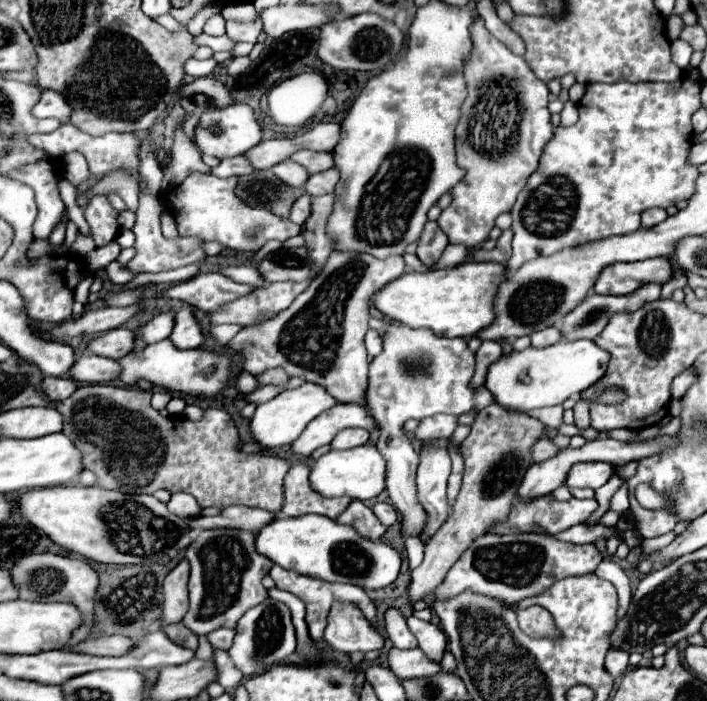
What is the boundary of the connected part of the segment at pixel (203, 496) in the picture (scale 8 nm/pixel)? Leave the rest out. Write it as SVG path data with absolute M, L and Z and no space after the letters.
M84 384L66 400L66 416L74 412L72 418L66 418L66 434L82 438L70 438L84 456L84 468L92 470L98 476L98 486L120 490L126 494L154 494L158 488L174 492L192 494L202 508L226 508L230 504L244 504L266 508L270 512L280 512L284 476L290 468L290 462L268 456L268 454L242 454L238 452L238 430L228 416L228 412L218 408L208 408L204 418L190 422L184 416L160 416L158 410L150 406L152 392L140 390L138 386L112 386L112 384Z

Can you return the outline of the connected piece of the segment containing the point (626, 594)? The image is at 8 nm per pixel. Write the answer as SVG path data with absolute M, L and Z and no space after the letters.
M602 562L598 568L596 568L596 576L602 578L602 580L608 580L616 586L618 590L618 598L620 598L620 610L618 610L618 618L622 618L626 614L626 608L630 604L630 582L628 582L628 576L624 574L624 570L616 564L616 562Z

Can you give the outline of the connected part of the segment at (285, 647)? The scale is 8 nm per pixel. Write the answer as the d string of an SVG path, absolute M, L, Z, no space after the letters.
M268 598L266 602L250 608L236 624L236 636L234 644L228 650L234 666L246 676L258 676L266 672L270 666L284 662L292 652L296 650L296 636L294 636L294 626L290 620L290 610L286 604L276 602Z

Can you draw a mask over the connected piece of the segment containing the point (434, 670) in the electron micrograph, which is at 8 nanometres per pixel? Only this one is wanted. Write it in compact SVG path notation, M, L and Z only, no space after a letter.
M390 648L388 666L400 678L420 678L420 676L434 676L442 672L440 664L428 660L420 648L410 648L410 650Z

